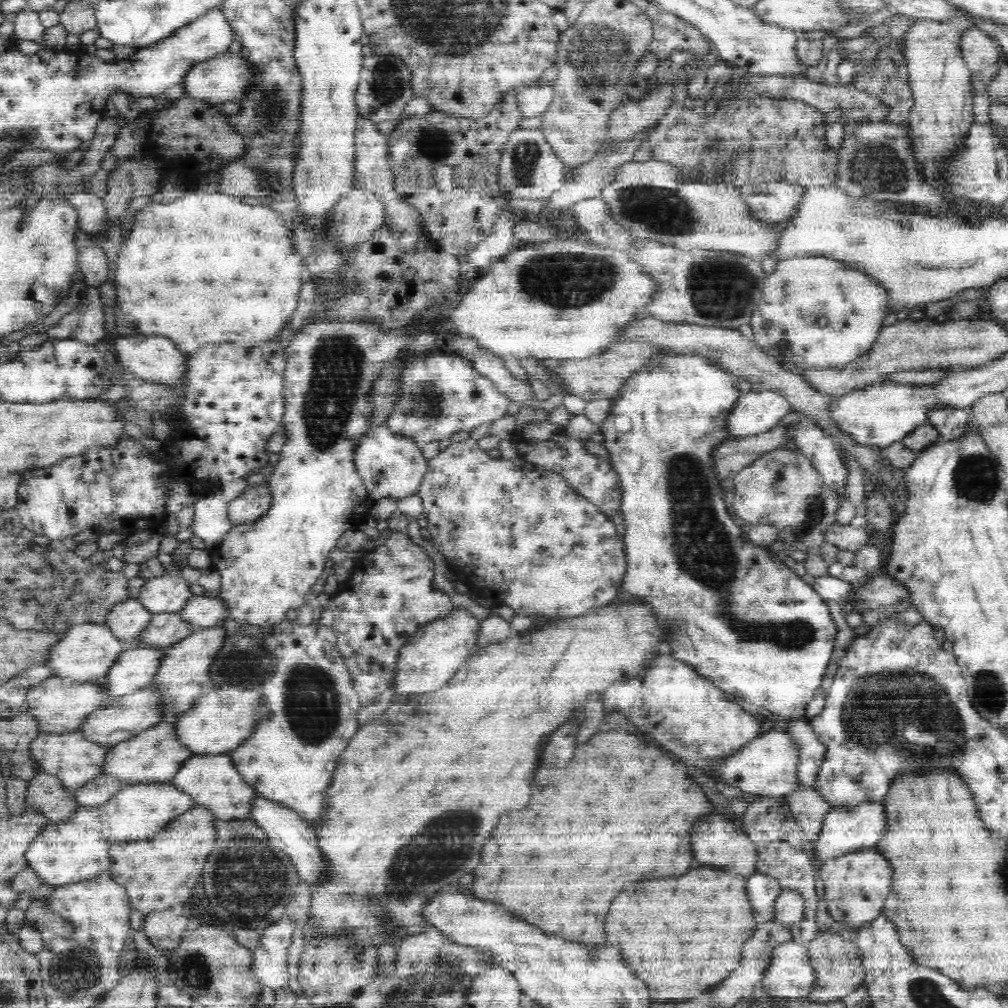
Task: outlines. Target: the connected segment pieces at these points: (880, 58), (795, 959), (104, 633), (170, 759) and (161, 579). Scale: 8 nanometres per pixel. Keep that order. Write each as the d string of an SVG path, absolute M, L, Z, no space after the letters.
M886 43L875 60L878 64L877 74L873 78L860 78L854 85L894 108L887 114L887 120L908 125L911 94L910 87L907 86L906 63L902 60L902 53L898 51L898 47L894 47L894 43Z
M794 940L779 944L762 980L763 988L780 998L806 999L817 984L817 971L810 961L809 947Z
M86 622L78 624L65 633L65 637L53 648L49 664L57 668L58 676L66 676L78 681L103 680L120 655L134 644L114 636L110 626Z
M177 719L174 721L164 720L156 727L149 728L128 740L115 743L112 751L108 754L104 771L125 780L125 784L146 782L170 782L183 764L196 755L180 739L180 729L177 728Z
M180 571L164 573L145 580L138 598L152 612L180 612L194 596L190 585Z

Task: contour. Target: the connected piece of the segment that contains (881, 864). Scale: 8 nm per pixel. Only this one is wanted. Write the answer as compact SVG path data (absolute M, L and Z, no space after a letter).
M876 848L859 849L838 857L822 859L818 877L824 881L825 899L830 914L836 922L846 922L854 929L866 920L874 920L886 907L886 897L891 892L893 868L889 858Z

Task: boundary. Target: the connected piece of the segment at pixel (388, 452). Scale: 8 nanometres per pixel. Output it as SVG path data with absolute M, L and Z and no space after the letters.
M388 424L372 426L357 448L356 463L358 473L362 474L369 495L375 501L416 495L429 470L429 460L422 452L420 441L414 436L406 436L400 429L390 428Z

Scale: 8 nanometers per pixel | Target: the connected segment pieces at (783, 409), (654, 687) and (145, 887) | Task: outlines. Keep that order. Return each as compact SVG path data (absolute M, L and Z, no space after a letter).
M762 388L758 392L748 392L743 394L738 404L734 406L733 414L729 418L729 431L732 432L732 437L740 437L772 430L791 410L791 402L777 390Z
M662 656L658 668L642 676L642 680L614 683L601 700L605 714L622 714L640 732L648 732L648 736L666 744L678 760L712 776L718 786L729 786L720 775L729 756L738 754L765 734L762 733L763 719L728 700L727 692L700 676L690 664L670 656Z
M194 801L190 809L179 813L152 839L107 846L107 855L114 858L110 875L126 884L133 910L146 914L152 910L186 906L196 882L202 876L204 862L218 846L217 822L218 817L208 805Z

